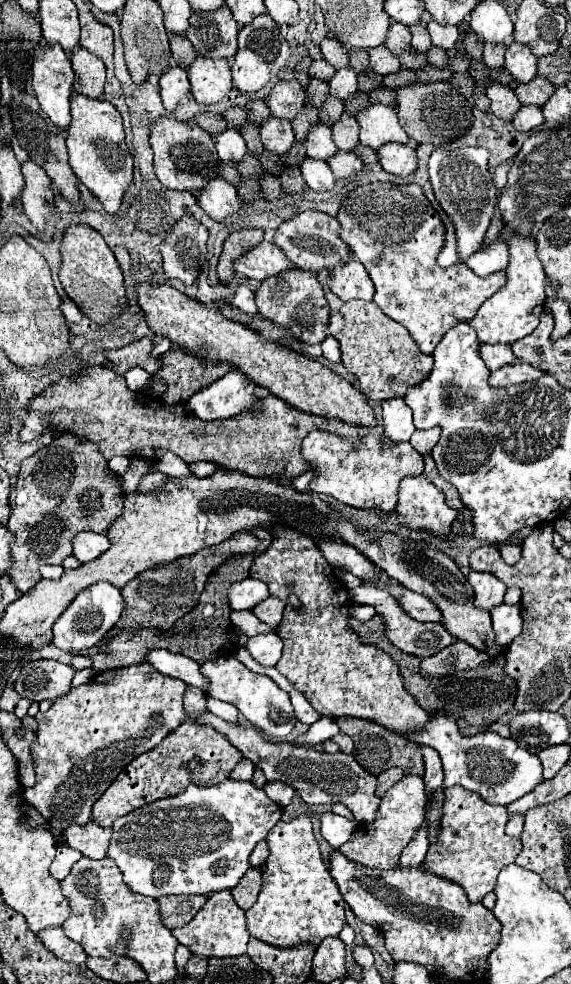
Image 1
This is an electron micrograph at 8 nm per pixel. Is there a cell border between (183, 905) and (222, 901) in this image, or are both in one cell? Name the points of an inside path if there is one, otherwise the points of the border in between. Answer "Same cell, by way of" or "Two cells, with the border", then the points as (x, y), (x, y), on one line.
Two cells, with the border (172, 931), (189, 924), (190, 920), (196, 916), (200, 908), (206, 903), (207, 897)

